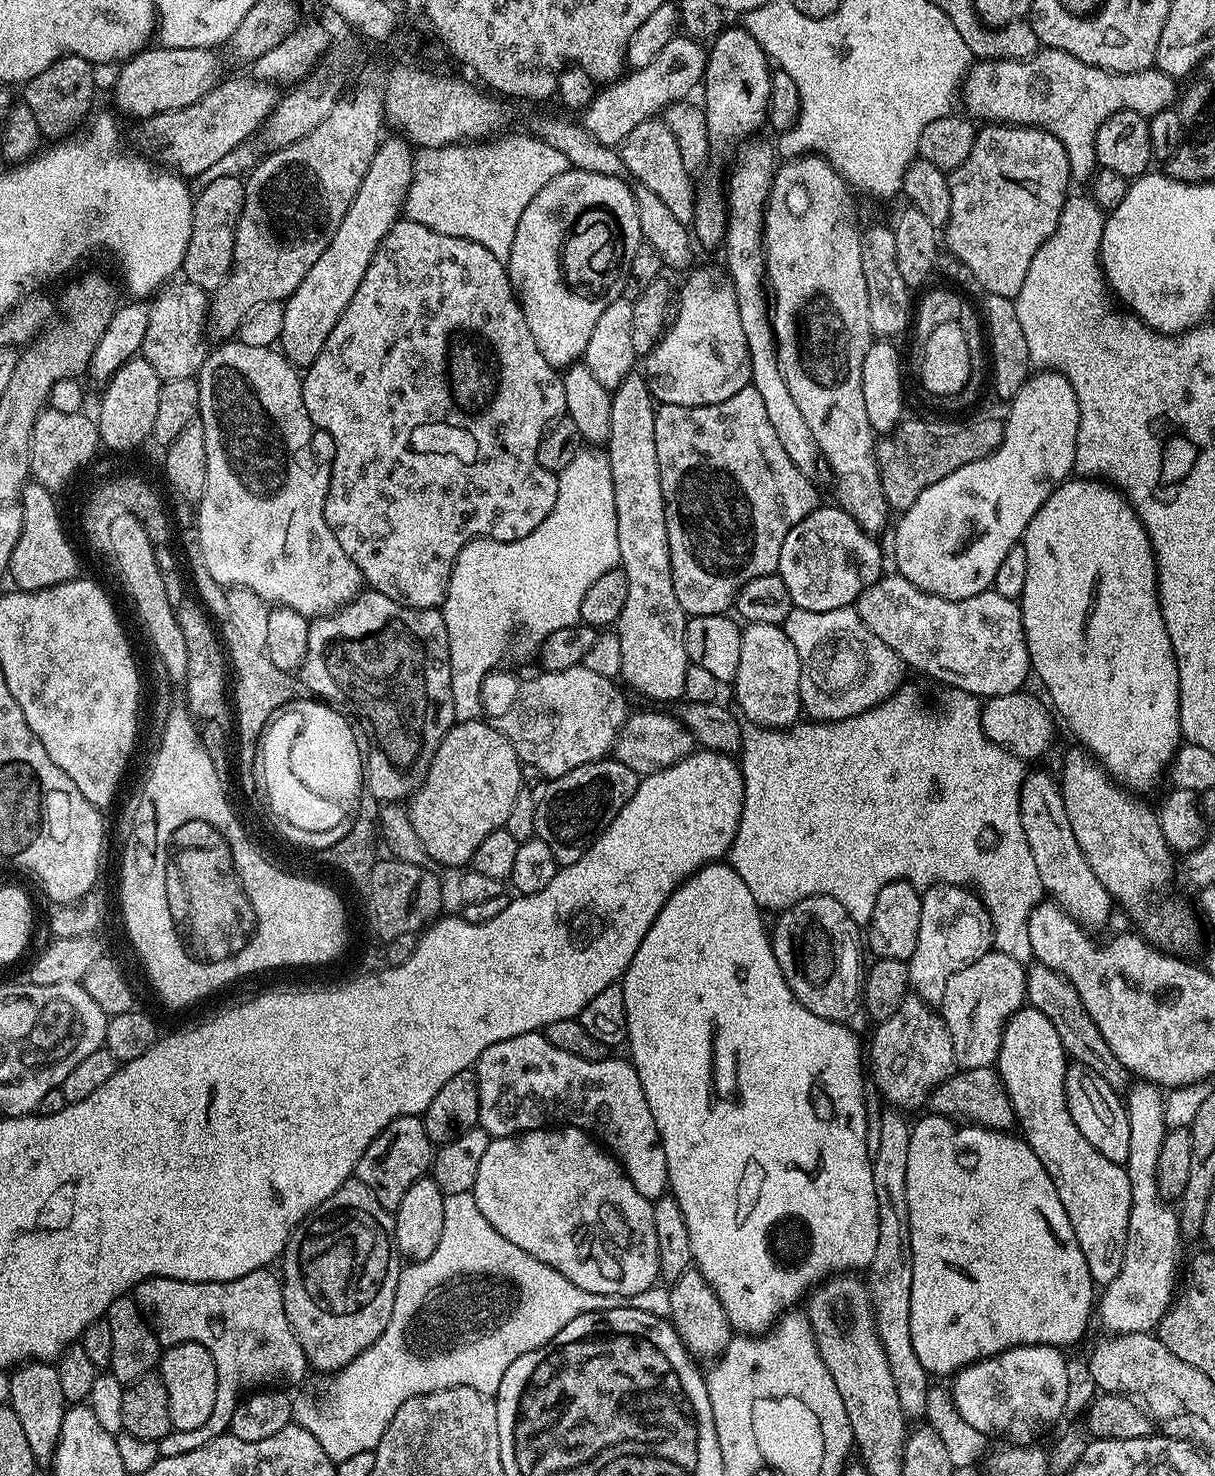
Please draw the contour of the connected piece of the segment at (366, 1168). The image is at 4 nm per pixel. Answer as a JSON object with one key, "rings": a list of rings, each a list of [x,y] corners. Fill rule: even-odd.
{"rings":[[[420,1116],[394,1118],[390,1126],[382,1129],[370,1146],[366,1146],[362,1158],[358,1158],[354,1176],[366,1186],[366,1190],[370,1190],[370,1194],[374,1194],[374,1198],[378,1198],[383,1208],[394,1210],[402,1202],[406,1190],[431,1169],[433,1155],[433,1142],[426,1134]]]}

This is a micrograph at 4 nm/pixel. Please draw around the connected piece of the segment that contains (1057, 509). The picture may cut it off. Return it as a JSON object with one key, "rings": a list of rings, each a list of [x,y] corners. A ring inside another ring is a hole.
{"rings":[[[1069,478],[1052,492],[1048,501],[1032,516],[1022,541],[1026,550],[1026,586],[1018,597],[1021,625],[1024,627],[1025,642],[1029,650],[1029,662],[1034,676],[1044,683],[1055,715],[1064,716],[1068,728],[1077,736],[1079,743],[1106,769],[1113,781],[1129,790],[1148,788],[1160,768],[1167,769],[1176,749],[1181,747],[1180,734],[1180,683],[1178,666],[1172,643],[1166,630],[1164,614],[1160,609],[1160,597],[1156,586],[1156,555],[1152,539],[1144,528],[1136,509],[1119,488],[1100,478]]]}

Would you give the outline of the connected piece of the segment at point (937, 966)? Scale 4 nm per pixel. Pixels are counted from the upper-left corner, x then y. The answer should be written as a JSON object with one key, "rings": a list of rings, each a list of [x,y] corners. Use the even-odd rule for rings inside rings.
{"rings":[[[933,884],[931,888],[923,889],[918,946],[914,946],[914,954],[906,963],[915,995],[933,1006],[939,1005],[946,982],[950,982],[953,974],[966,970],[970,962],[978,962],[978,958],[993,951],[992,913],[989,905],[975,894],[971,887],[962,884]]]}

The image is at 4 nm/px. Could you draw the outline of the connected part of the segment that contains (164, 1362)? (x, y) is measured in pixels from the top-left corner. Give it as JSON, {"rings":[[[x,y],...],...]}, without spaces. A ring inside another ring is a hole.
{"rings":[[[174,1344],[163,1349],[158,1365],[158,1379],[166,1386],[170,1422],[177,1432],[198,1430],[214,1411],[214,1394],[218,1394],[218,1378],[212,1353],[201,1344]]]}

